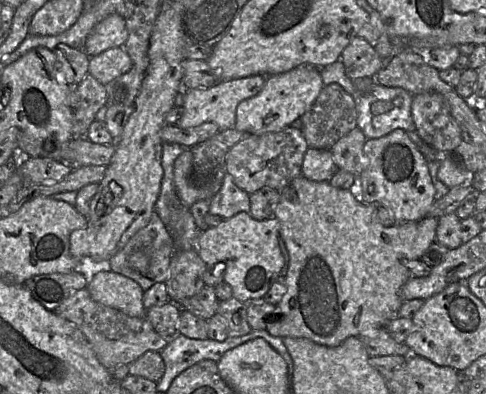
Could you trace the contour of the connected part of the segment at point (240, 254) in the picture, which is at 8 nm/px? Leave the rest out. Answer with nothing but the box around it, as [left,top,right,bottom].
[197,212,284,303]

